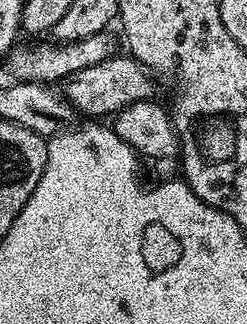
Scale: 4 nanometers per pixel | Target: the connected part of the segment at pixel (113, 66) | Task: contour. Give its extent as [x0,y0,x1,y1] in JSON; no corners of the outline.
[63,56,154,120]

